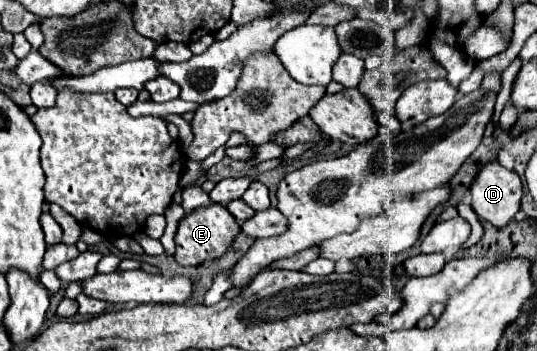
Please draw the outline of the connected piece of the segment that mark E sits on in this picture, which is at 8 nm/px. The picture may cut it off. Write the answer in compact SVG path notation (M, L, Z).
M211 203L209 207L195 209L189 215L185 215L177 227L175 261L179 265L201 265L205 261L215 261L231 247L239 231L241 231L239 221L235 221L235 217L231 217L231 213L223 205Z

